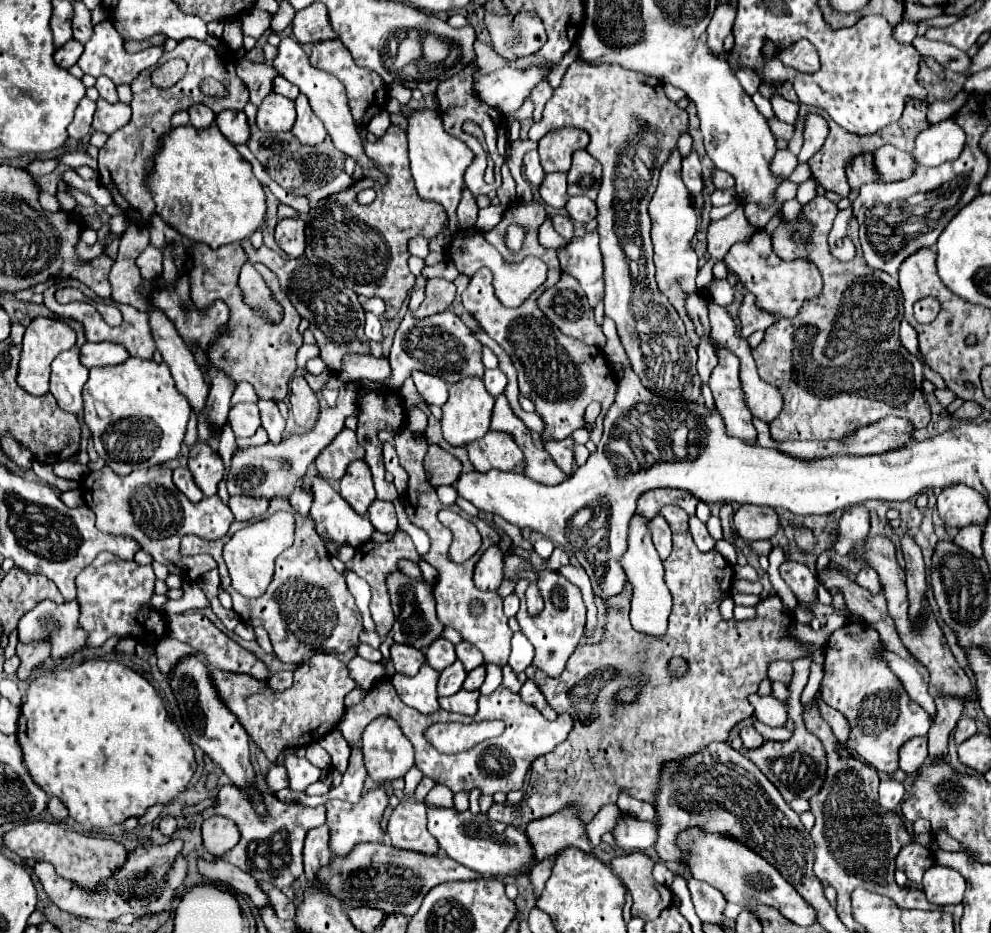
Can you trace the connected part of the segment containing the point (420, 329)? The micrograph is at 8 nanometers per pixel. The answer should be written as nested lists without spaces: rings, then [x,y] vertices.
[[[443,311],[417,321],[411,319],[411,315],[407,313],[395,333],[395,341],[389,355],[391,369],[393,369],[391,381],[387,381],[387,385],[371,383],[369,389],[375,389],[379,393],[385,393],[387,389],[399,389],[413,369],[441,377],[449,385],[469,375],[481,377],[481,349],[483,349],[483,343],[453,311]]]

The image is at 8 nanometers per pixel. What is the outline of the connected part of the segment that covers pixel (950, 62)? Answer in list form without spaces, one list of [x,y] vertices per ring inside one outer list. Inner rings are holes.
[[[917,37],[917,39],[914,39],[913,45],[919,51],[919,55],[933,57],[945,69],[951,69],[955,73],[963,73],[967,67],[971,67],[971,57],[965,51],[959,51],[953,45],[939,43],[939,41],[929,41],[925,37]]]

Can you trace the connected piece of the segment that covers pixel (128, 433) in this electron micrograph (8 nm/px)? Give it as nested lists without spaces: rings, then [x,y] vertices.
[[[85,343],[79,357],[87,369],[95,367],[89,371],[89,379],[82,390],[83,419],[91,431],[95,451],[117,475],[129,475],[131,471],[165,465],[175,459],[191,413],[189,401],[175,389],[165,361],[155,363],[151,359],[127,357],[129,353],[117,343]]]

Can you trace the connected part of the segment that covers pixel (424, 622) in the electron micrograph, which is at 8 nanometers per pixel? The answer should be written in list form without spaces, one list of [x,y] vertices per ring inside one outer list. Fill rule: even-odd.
[[[393,571],[387,575],[387,591],[389,591],[391,607],[395,613],[395,625],[393,625],[391,633],[383,639],[383,657],[389,657],[389,647],[393,643],[405,643],[405,645],[413,645],[417,649],[425,649],[435,637],[441,635],[443,625],[437,621],[433,589],[429,583],[413,581],[403,571]]]

